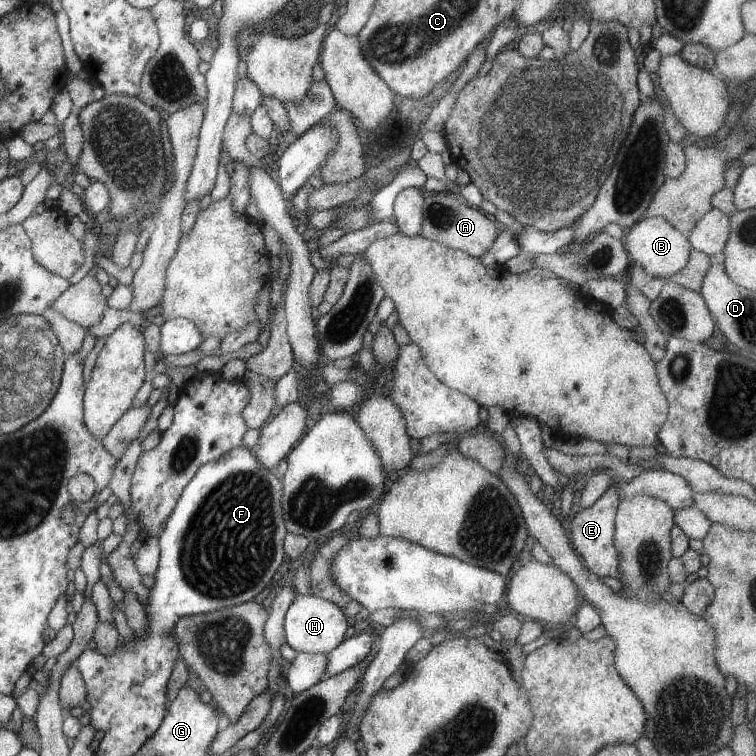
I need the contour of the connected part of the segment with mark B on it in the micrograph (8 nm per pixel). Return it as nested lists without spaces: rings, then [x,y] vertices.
[[[663,217],[639,218],[622,238],[628,259],[639,264],[647,274],[665,279],[681,270],[691,250],[687,234],[673,228]]]

